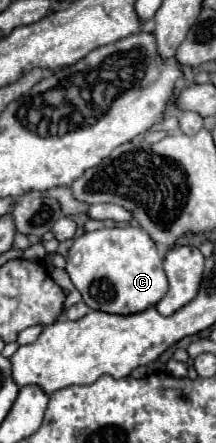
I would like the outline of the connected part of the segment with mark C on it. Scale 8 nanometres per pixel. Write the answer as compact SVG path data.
M110 227L84 233L74 239L68 251L66 271L74 287L82 293L82 301L96 311L130 315L156 305L168 289L162 269L160 247L140 227Z

